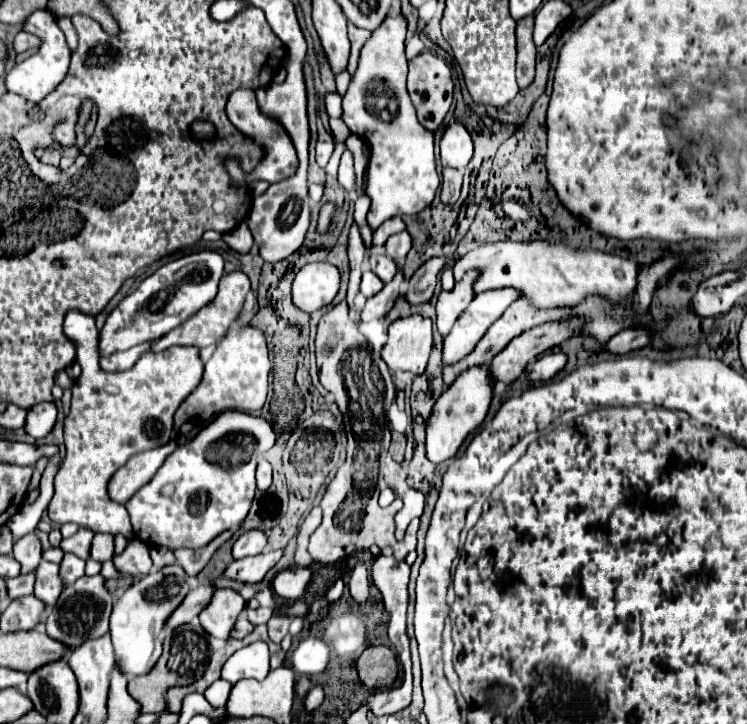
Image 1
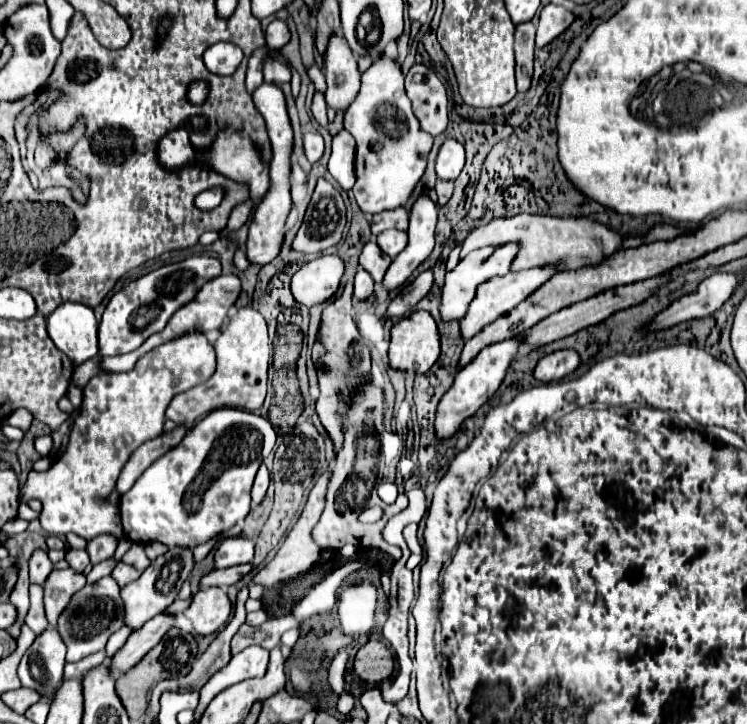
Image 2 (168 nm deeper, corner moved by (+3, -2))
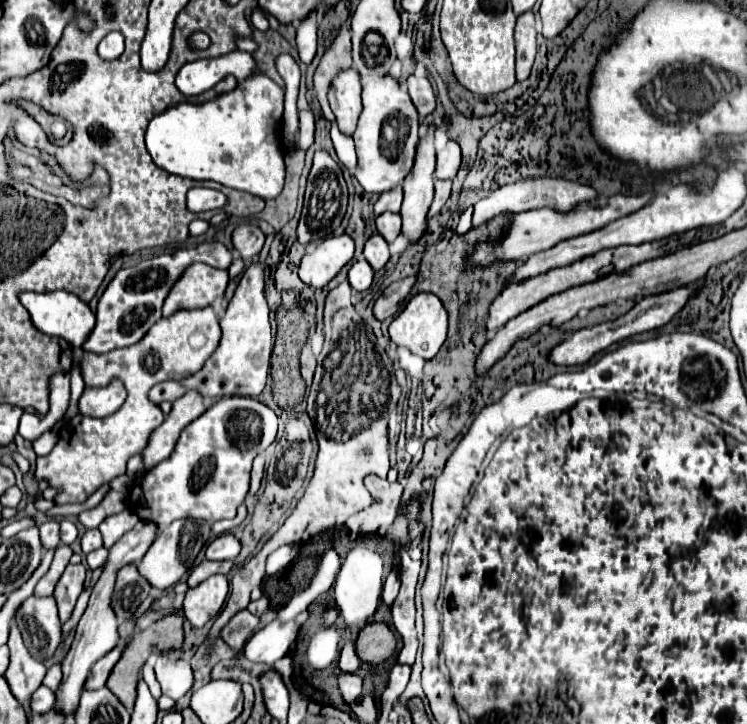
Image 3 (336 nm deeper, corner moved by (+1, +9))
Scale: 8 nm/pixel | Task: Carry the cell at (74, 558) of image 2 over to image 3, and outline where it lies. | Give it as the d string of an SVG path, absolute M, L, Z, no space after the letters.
M87 530L81 538L81 550L83 554L89 554L91 550L97 550L103 546L103 540L101 540L101 534L99 530Z

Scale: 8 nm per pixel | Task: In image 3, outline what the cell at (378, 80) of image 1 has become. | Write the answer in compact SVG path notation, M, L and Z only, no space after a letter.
M375 76L363 84L363 112L359 116L353 140L357 148L355 178L365 192L383 194L403 182L413 168L415 148L419 144L419 112L409 94L391 76Z

